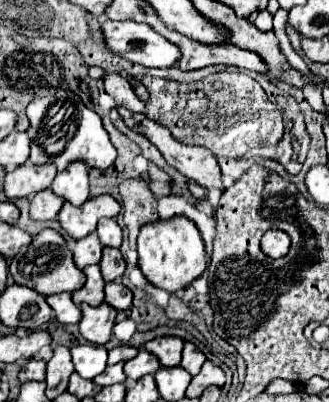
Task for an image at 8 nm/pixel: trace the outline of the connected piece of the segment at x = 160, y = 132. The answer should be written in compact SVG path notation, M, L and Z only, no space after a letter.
M119 106L117 110L119 110L121 118L125 120L125 124L127 124L129 128L133 128L133 130L145 134L145 136L161 150L163 158L165 158L173 168L177 168L183 176L187 176L189 180L197 182L199 186L203 186L203 188L207 188L207 190L211 190L211 188L217 188L217 190L221 190L221 192L225 190L225 186L223 186L223 182L221 182L221 168L219 168L217 158L215 158L215 154L213 154L211 150L201 148L201 146L187 146L187 144L177 142L165 126L161 126L161 124L149 120L145 114L133 114L131 110L127 110L127 108L123 108L123 106Z

